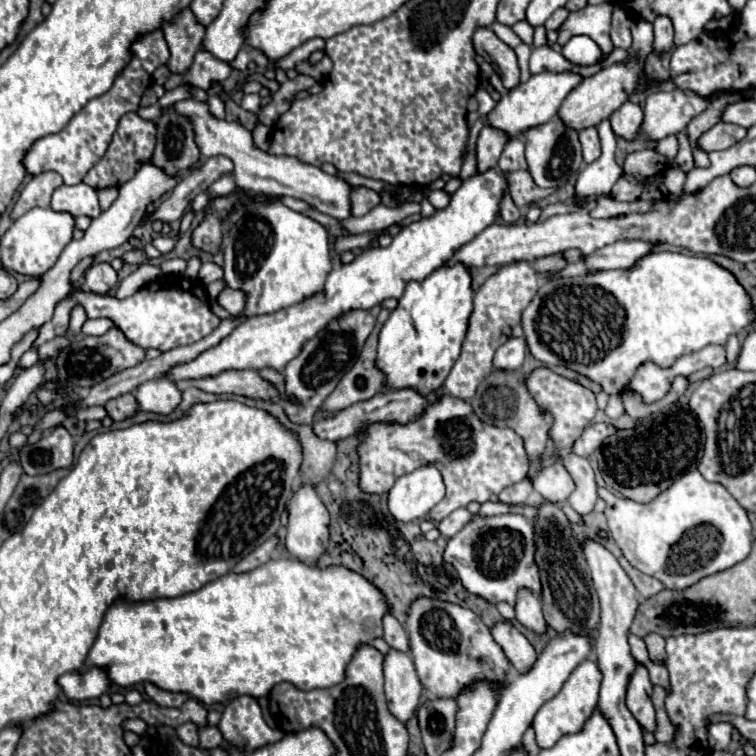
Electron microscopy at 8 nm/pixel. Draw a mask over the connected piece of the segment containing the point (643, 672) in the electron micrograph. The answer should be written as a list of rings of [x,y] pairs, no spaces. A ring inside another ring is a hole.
[[[638,664],[628,680],[626,706],[644,728],[654,732],[654,706],[650,702],[650,690],[652,682],[648,678],[648,670],[644,664]]]

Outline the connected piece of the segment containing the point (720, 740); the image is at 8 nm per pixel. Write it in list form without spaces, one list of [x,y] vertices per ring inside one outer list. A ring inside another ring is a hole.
[[[718,722],[718,724],[712,724],[710,726],[710,740],[714,742],[712,748],[714,750],[722,750],[728,746],[730,742],[730,732],[734,732],[736,726],[730,724],[730,722]]]

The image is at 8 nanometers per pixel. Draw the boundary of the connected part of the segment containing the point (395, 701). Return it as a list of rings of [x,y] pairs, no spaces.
[[[390,648],[384,654],[384,690],[388,710],[400,720],[408,722],[418,708],[418,700],[422,694],[422,684],[416,676],[410,654]]]

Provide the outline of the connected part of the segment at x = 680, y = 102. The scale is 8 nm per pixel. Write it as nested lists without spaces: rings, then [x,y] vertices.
[[[654,90],[646,98],[640,134],[648,140],[662,140],[670,134],[678,134],[694,116],[704,112],[704,108],[706,100],[700,100],[700,96],[688,96],[688,92],[680,90]]]

